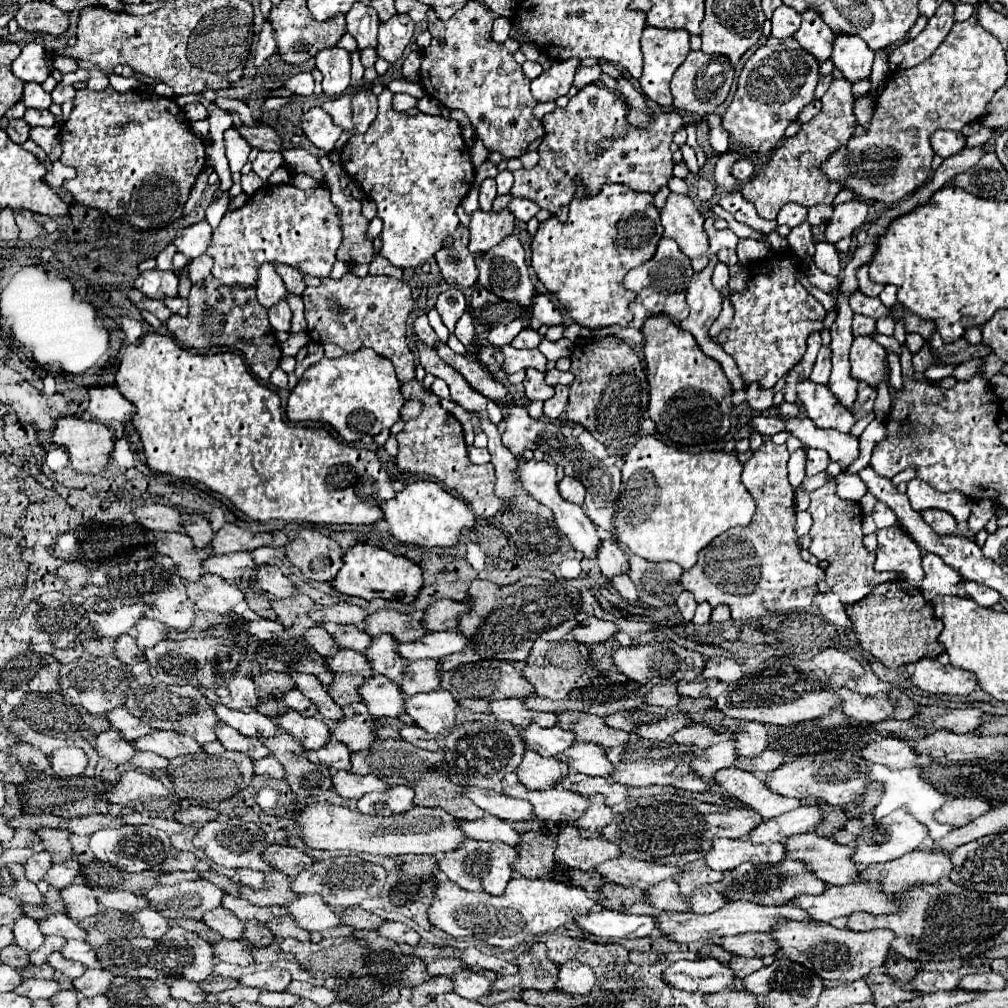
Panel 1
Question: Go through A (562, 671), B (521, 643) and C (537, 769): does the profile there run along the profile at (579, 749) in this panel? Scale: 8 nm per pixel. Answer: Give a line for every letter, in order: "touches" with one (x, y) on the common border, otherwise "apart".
A: apart
B: apart
C: touches (565, 763)

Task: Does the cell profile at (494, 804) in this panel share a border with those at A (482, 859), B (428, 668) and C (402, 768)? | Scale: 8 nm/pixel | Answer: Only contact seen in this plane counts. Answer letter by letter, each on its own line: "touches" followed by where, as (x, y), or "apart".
A: apart
B: apart
C: touches (472, 800)

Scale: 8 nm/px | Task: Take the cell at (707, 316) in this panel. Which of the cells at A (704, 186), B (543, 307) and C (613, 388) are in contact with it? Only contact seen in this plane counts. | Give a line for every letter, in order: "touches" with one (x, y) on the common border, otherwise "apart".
A: apart
B: apart
C: apart

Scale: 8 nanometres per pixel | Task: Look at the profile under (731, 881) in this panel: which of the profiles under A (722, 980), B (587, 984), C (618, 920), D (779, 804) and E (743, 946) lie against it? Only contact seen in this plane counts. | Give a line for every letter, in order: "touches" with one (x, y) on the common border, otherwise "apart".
A: apart
B: apart
C: apart
D: apart
E: apart

